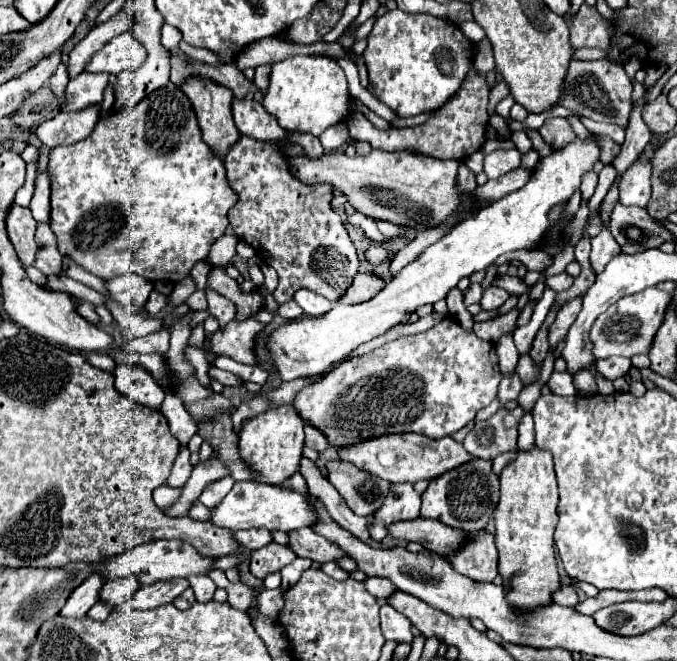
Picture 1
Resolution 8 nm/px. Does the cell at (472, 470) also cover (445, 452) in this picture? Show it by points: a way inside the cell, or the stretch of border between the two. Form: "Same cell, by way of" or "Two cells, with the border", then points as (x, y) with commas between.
Two cells, with the border (429, 480), (443, 476), (443, 473), (467, 463), (472, 458)

